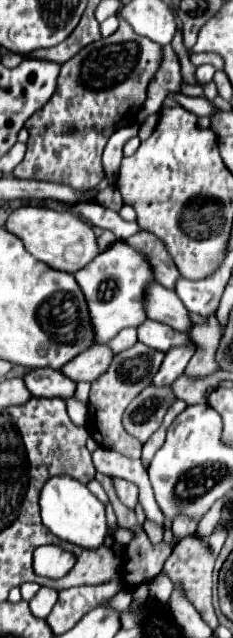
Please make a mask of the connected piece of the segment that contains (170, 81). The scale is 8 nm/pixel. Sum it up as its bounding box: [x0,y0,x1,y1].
[142,47,182,113]

